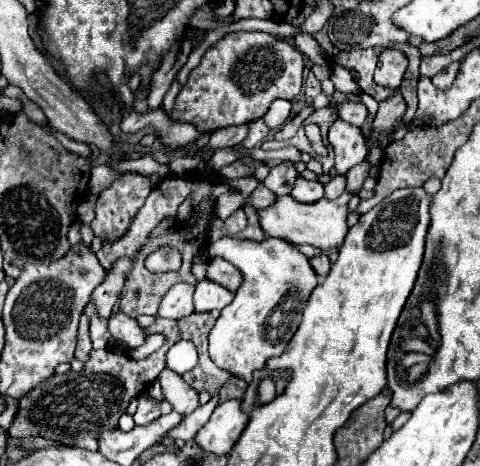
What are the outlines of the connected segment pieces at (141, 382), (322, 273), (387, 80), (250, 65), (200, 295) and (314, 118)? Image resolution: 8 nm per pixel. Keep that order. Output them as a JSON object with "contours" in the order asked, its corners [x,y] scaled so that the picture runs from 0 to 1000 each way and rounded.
{"contours":[[[[327,682],[315,700],[302,704],[302,717],[340,717],[344,738],[306,764],[302,773],[277,773],[265,755],[223,747],[223,751],[190,751],[185,773],[177,777],[169,798],[110,803],[102,815],[90,815],[65,841],[44,850],[40,880],[19,918],[23,940],[73,940],[90,936],[102,944],[119,944],[135,957],[165,957],[181,966],[206,961],[206,936],[231,910],[244,910],[248,893],[260,888],[273,854],[290,850],[306,824],[315,824],[331,798],[344,790],[340,768],[344,755],[377,730],[373,700],[360,687]]],[[[665,545],[665,549],[652,549],[648,558],[648,571],[652,571],[652,579],[660,584],[660,592],[673,601],[681,588],[685,588],[685,575],[690,575],[690,562],[685,562],[685,554],[677,549],[677,545]]],[[[798,107],[781,150],[781,176],[798,189],[827,193],[840,172],[844,146],[848,146],[848,124],[831,107]]],[[[552,69],[473,73],[452,94],[444,94],[419,124],[415,142],[398,150],[394,172],[373,197],[365,232],[352,245],[352,253],[360,262],[402,266],[406,275],[419,275],[419,283],[448,283],[473,270],[519,266],[535,253],[548,253],[569,215],[577,210],[610,215],[627,197],[627,180],[631,180],[631,116],[615,107],[606,94]]],[[[427,597],[406,614],[406,670],[435,670],[435,665],[465,665],[473,652],[485,648],[485,627],[465,618],[460,609]]],[[[677,227],[677,232],[656,236],[652,245],[644,245],[635,266],[660,266],[669,275],[669,292],[677,296],[681,279],[685,279],[685,266],[694,266],[698,253],[702,253],[702,236],[694,227]]]]}

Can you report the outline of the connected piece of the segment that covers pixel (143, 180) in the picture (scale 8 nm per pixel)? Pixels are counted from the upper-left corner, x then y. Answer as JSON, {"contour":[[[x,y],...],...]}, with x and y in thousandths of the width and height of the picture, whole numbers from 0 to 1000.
{"contour":[[[260,369],[227,403],[219,403],[198,438],[198,472],[190,489],[210,515],[240,519],[273,485],[273,472],[315,412],[315,391],[290,369]]]}

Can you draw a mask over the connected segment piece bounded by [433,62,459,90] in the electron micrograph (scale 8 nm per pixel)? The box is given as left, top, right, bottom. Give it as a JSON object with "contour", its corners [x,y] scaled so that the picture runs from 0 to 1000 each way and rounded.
{"contour":[[[944,133],[944,137],[935,137],[927,150],[919,150],[915,159],[906,159],[906,163],[902,163],[902,180],[906,180],[910,189],[919,189],[919,193],[935,189],[935,185],[944,180],[944,172],[948,172],[948,159],[952,159],[952,150],[956,150],[956,133]]]}

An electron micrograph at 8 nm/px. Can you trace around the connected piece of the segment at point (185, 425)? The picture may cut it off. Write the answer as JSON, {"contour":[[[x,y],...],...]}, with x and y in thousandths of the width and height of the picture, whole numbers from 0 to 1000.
{"contour":[[[448,841],[427,871],[415,871],[406,884],[385,893],[381,906],[369,918],[360,918],[360,927],[352,927],[352,940],[360,940],[360,944],[369,944],[369,940],[402,944],[406,931],[415,927],[415,918],[435,901],[435,893],[440,893],[440,884],[448,880],[452,867],[456,867],[456,841]]]}

